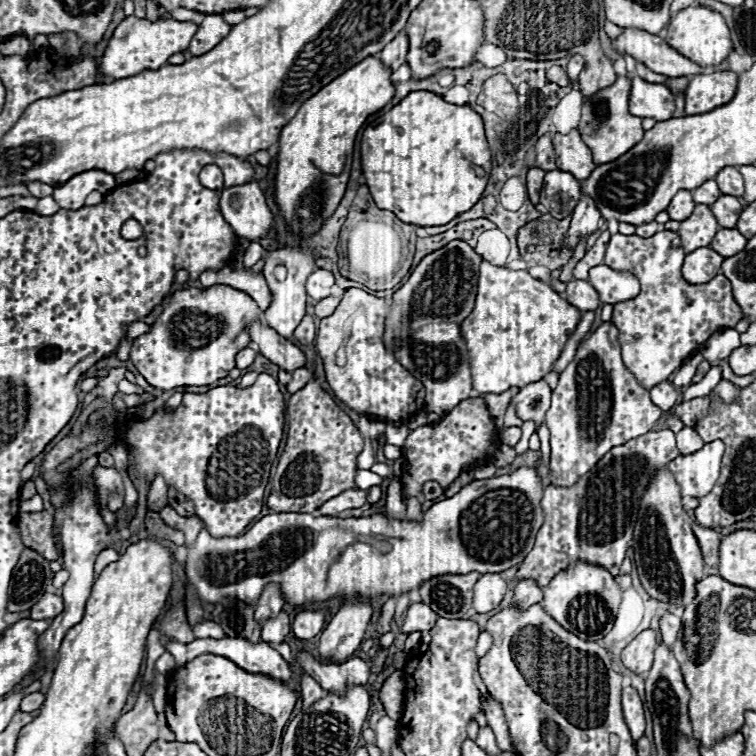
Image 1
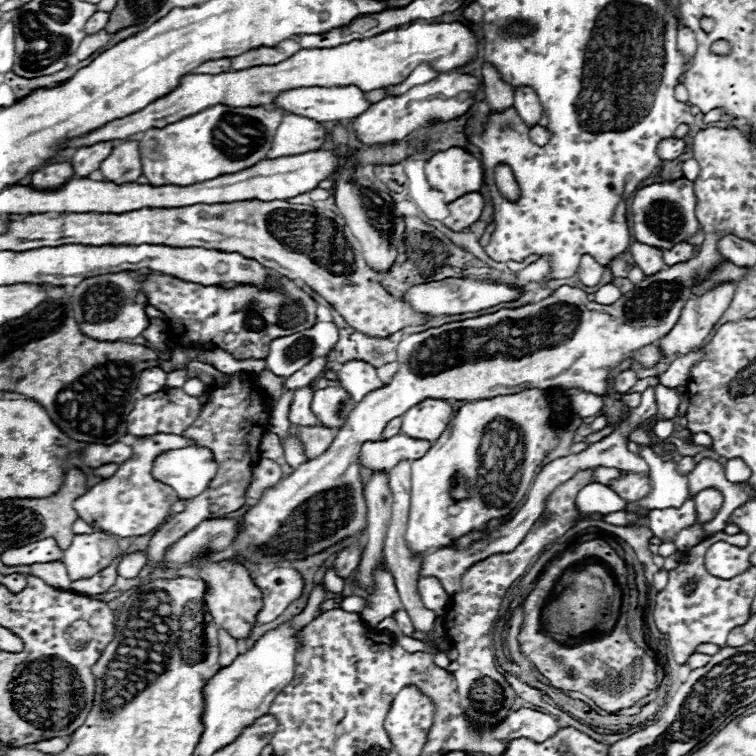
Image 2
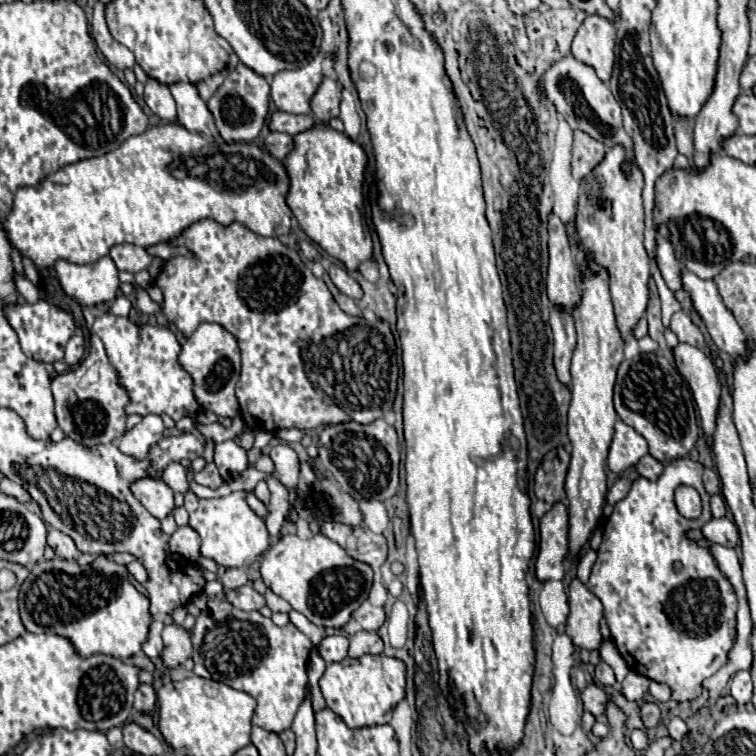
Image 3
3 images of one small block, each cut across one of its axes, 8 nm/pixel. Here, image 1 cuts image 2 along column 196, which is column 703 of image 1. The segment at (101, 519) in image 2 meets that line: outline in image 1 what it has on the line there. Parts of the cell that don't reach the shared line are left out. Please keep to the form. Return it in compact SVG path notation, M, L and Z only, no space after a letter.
M684 426L678 434L676 434L676 440L678 440L678 450L680 454L694 454L696 450L700 450L704 446L704 442L698 438L696 430L694 428L688 428Z

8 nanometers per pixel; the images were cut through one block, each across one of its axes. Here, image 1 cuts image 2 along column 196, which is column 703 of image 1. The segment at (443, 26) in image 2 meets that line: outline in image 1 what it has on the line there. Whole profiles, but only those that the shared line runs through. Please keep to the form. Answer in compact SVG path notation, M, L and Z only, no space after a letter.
M734 72L694 76L686 88L686 114L702 114L728 104L736 94L736 84L738 74Z

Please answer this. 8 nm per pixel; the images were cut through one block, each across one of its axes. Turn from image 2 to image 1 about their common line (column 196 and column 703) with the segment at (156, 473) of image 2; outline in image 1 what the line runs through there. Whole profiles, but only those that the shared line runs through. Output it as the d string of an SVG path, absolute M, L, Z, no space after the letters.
M714 440L704 444L698 452L688 456L678 456L668 464L668 470L674 474L680 484L682 496L700 498L708 494L720 474L720 458L724 454L724 442Z

